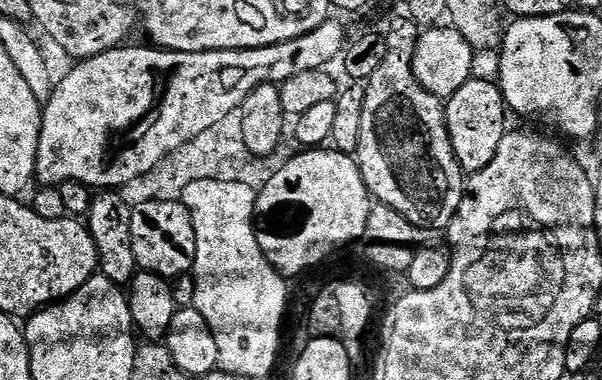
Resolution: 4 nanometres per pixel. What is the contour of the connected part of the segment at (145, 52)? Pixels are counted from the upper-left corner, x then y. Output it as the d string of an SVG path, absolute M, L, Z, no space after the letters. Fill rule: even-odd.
M329 18L310 34L265 48L169 52L155 46L128 47L111 48L88 60L73 63L62 83L53 87L52 96L43 105L40 117L35 179L41 180L41 185L64 186L67 180L73 180L91 190L119 190L126 182L154 170L172 151L221 121L230 110L243 104L256 87L263 84L279 86L286 78L294 78L294 74L327 69L328 63L345 51L346 39L343 26L336 18Z

